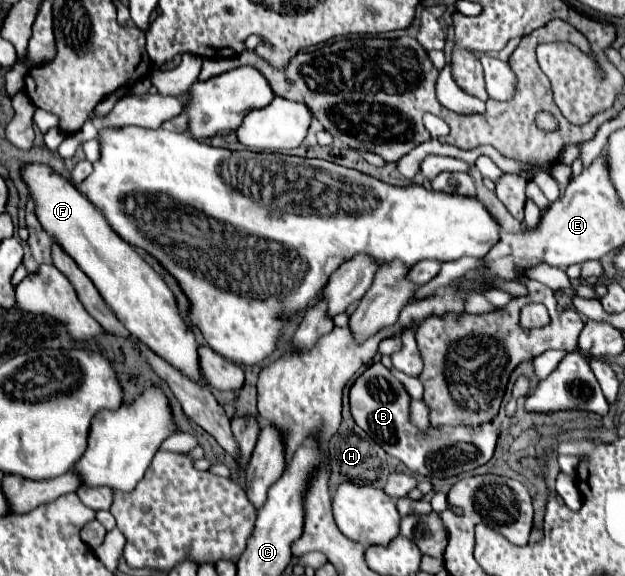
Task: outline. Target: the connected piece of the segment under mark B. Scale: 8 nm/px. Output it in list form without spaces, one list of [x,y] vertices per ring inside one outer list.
[[[381,363],[369,365],[355,379],[355,383],[349,389],[349,407],[351,407],[351,415],[353,415],[355,423],[375,443],[379,443],[389,455],[399,459],[413,475],[423,475],[423,477],[431,477],[431,479],[455,477],[459,473],[473,471],[475,467],[485,465],[493,457],[493,449],[495,449],[495,441],[497,441],[497,433],[499,433],[499,429],[493,423],[483,423],[477,427],[439,427],[439,429],[429,427],[427,431],[419,431],[409,423],[409,403],[411,403],[411,399],[407,395],[407,391],[403,389],[403,385]]]

